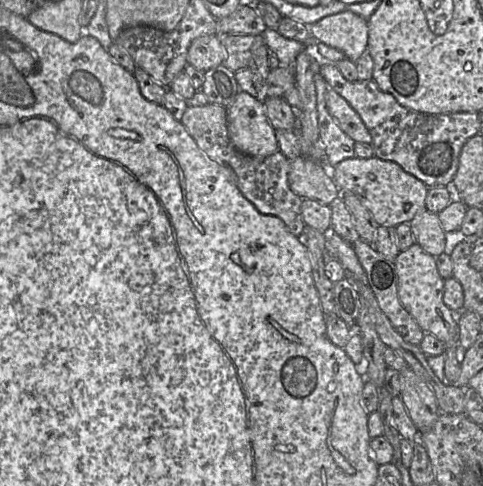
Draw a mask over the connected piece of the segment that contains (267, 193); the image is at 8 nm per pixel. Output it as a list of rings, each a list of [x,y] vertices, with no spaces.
[[[208,103],[204,106],[188,106],[180,123],[197,147],[211,160],[227,169],[242,195],[262,214],[282,220],[287,229],[302,238],[307,228],[301,213],[302,200],[290,188],[289,160],[281,151],[256,157],[243,154],[232,144],[227,127],[227,108]]]

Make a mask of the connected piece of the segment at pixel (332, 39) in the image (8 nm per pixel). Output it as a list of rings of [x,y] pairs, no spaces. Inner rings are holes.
[[[352,11],[329,15],[306,25],[318,41],[342,51],[353,62],[367,50],[368,22]]]

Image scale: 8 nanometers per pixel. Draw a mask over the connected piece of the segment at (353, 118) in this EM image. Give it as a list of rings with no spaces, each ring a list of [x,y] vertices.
[[[329,85],[326,92],[326,105],[331,116],[340,128],[355,142],[372,144],[372,137],[360,115],[351,105]]]

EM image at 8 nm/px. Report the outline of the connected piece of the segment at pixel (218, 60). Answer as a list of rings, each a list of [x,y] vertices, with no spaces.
[[[217,34],[195,38],[187,54],[188,63],[201,71],[207,71],[222,64],[225,58],[226,50],[221,42],[221,37]]]

